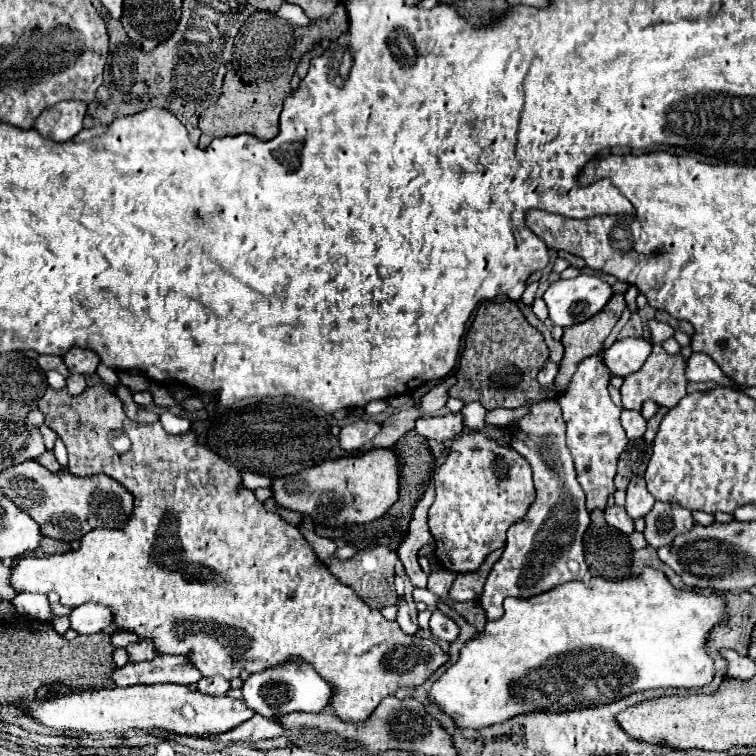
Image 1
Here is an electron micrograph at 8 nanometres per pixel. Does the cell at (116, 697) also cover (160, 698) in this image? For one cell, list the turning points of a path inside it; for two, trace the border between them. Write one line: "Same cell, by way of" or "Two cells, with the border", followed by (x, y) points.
Same cell, by way of (137, 700)

